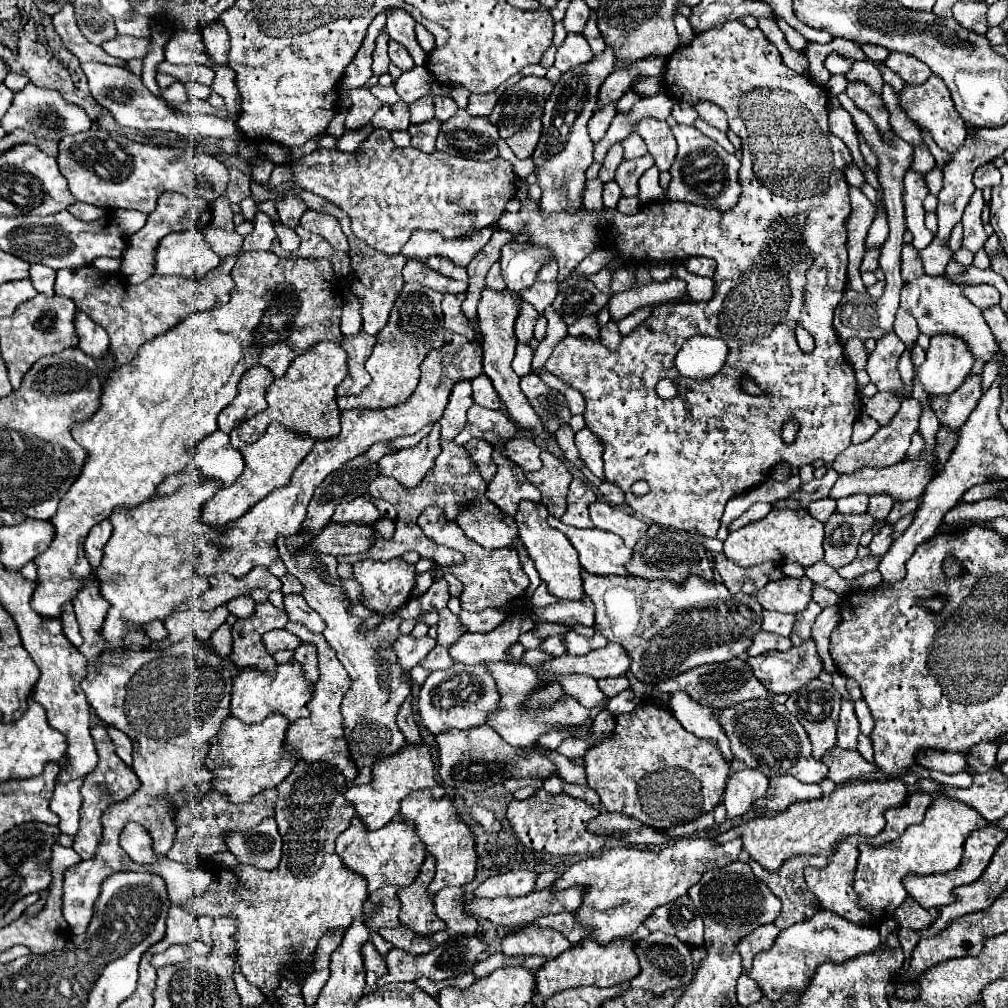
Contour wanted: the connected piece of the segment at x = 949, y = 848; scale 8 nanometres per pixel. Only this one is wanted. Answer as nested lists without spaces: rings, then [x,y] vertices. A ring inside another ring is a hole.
[[[924,778],[918,782],[918,786],[926,786],[924,790],[928,790],[934,796],[934,804],[930,804],[926,812],[926,820],[918,826],[906,828],[906,832],[894,842],[888,842],[882,846],[872,846],[864,842],[858,846],[860,856],[858,856],[858,866],[856,866],[854,890],[860,896],[860,906],[872,912],[876,924],[888,920],[908,896],[902,886],[902,878],[906,874],[924,876],[924,874],[940,874],[940,872],[954,870],[962,860],[964,840],[974,830],[988,826],[988,820],[972,806],[960,800],[946,800],[946,796],[938,792],[938,784],[934,780]]]

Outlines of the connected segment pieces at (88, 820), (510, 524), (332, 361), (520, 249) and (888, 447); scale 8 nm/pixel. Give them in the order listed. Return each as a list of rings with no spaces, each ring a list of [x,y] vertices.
[[[94,726],[92,728],[92,740],[96,744],[96,752],[98,752],[98,766],[92,774],[86,776],[84,786],[82,786],[82,794],[84,794],[84,804],[80,808],[80,830],[74,836],[74,844],[72,848],[82,856],[82,860],[90,860],[96,852],[96,846],[100,844],[100,836],[102,836],[102,824],[100,824],[100,816],[102,812],[120,800],[126,800],[130,794],[134,794],[140,788],[140,780],[134,774],[134,770],[130,766],[126,766],[114,752],[114,744],[106,732],[104,726]]]
[[[480,500],[462,510],[456,522],[468,538],[478,542],[486,550],[516,548],[514,542],[518,540],[518,526],[514,518],[506,516],[504,512],[484,512]]]
[[[322,342],[318,344],[318,348],[314,348],[314,352],[302,354],[298,360],[294,360],[294,364],[290,364],[286,376],[282,376],[282,380],[274,380],[272,386],[266,390],[268,408],[262,414],[250,418],[248,440],[238,438],[236,442],[232,442],[232,446],[242,448],[258,440],[264,434],[268,422],[280,422],[288,430],[312,436],[314,440],[328,440],[338,436],[341,431],[341,412],[334,396],[336,386],[346,378],[346,374],[348,374],[348,354],[336,342]]]
[[[512,240],[502,248],[502,276],[510,292],[520,292],[522,288],[532,286],[538,280],[538,272],[544,264],[554,260],[554,254],[550,248],[530,242]]]
[[[910,398],[910,400],[902,400],[902,406],[898,410],[898,414],[894,416],[894,420],[888,426],[882,426],[870,440],[862,442],[862,444],[850,444],[844,452],[840,452],[834,460],[834,470],[838,474],[850,474],[862,466],[874,466],[874,468],[886,468],[892,464],[898,464],[904,460],[904,454],[910,446],[910,438],[912,434],[918,430],[918,420],[920,420],[920,402]]]

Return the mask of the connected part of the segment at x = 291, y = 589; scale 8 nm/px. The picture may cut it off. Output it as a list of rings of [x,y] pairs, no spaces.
[[[291,574],[284,575],[281,579],[282,588],[281,592],[286,594],[300,594],[303,590],[303,586],[300,581]]]

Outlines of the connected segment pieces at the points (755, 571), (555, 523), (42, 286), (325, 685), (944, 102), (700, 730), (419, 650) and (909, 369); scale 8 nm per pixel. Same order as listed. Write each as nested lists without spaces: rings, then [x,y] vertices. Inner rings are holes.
[[[718,554],[714,558],[714,568],[722,576],[724,586],[732,594],[744,592],[744,594],[754,596],[754,592],[764,588],[768,582],[782,578],[782,570],[778,564],[758,564],[758,566],[742,568],[742,566],[730,562],[724,554]]]
[[[550,516],[548,518],[550,526],[566,534],[566,538],[572,542],[580,556],[580,564],[586,572],[590,574],[616,574],[616,576],[626,576],[628,572],[624,570],[626,560],[630,560],[632,550],[618,540],[618,536],[610,532],[602,532],[598,528],[592,530],[580,530],[574,526],[562,524],[558,518]]]
[[[40,264],[30,266],[30,280],[40,294],[54,296],[54,278],[56,278],[56,272],[52,268],[46,268]]]
[[[288,622],[286,630],[292,632],[294,636],[298,636],[302,642],[310,642],[318,648],[318,668],[320,668],[320,680],[316,682],[316,694],[314,694],[314,700],[310,702],[310,716],[290,724],[288,734],[286,734],[286,742],[292,748],[298,748],[298,756],[304,758],[306,762],[324,760],[328,764],[338,766],[340,772],[344,772],[346,780],[354,780],[358,776],[358,768],[350,758],[348,742],[346,742],[344,728],[342,728],[344,718],[340,714],[340,704],[342,704],[342,698],[350,686],[350,676],[322,634],[312,634],[306,626],[294,624],[294,622]]]
[[[930,76],[930,80],[926,80],[920,86],[906,86],[900,94],[900,104],[904,108],[904,112],[922,128],[926,128],[936,144],[946,150],[946,152],[956,152],[962,146],[962,140],[966,138],[966,124],[962,124],[962,118],[954,112],[954,104],[950,100],[950,92],[946,88],[946,84],[942,84],[942,80],[938,76]]]
[[[674,692],[672,700],[670,700],[674,718],[694,736],[698,738],[706,738],[716,742],[716,748],[720,750],[720,754],[724,756],[726,764],[734,762],[734,756],[730,752],[730,740],[728,736],[722,732],[718,720],[716,720],[716,710],[706,708],[694,700],[690,700],[690,696],[686,696],[684,692]]]
[[[400,636],[394,640],[394,652],[398,656],[398,664],[402,664],[404,670],[414,668],[420,660],[426,658],[426,654],[434,648],[434,640],[430,636],[414,638],[414,636]]]
[[[904,352],[902,358],[898,361],[898,371],[900,376],[902,376],[902,382],[904,382],[904,396],[910,398],[910,392],[912,392],[912,380],[914,380],[914,366],[912,366],[911,352]]]

